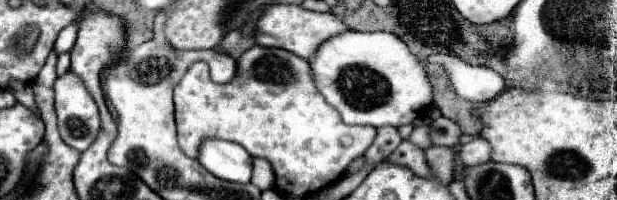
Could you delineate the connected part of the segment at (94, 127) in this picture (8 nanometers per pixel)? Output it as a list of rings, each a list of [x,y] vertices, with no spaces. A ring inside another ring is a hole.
[[[65,73],[63,77],[57,77],[55,111],[61,139],[77,151],[87,149],[97,137],[99,113],[95,101],[77,75]]]

